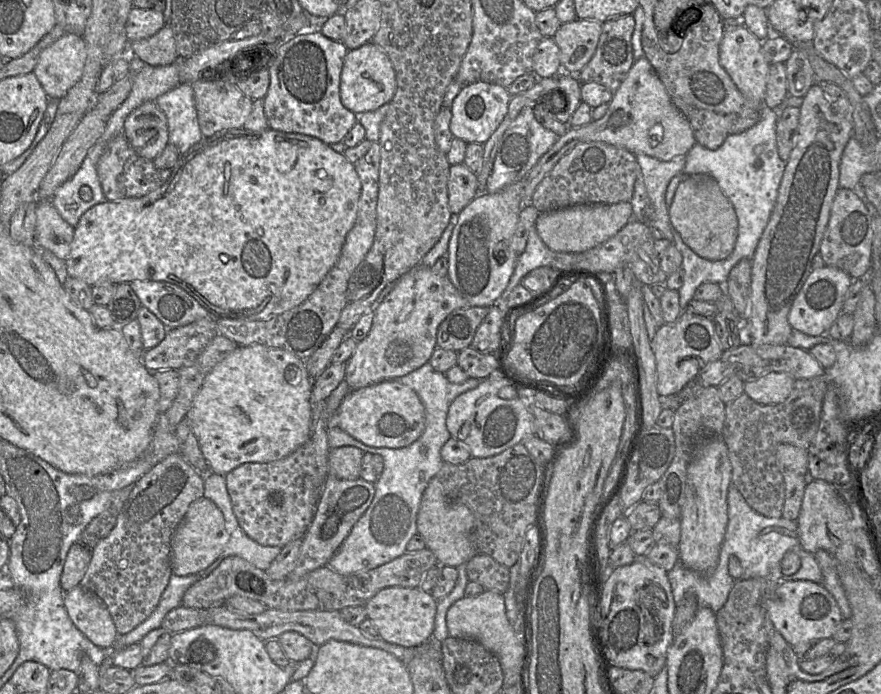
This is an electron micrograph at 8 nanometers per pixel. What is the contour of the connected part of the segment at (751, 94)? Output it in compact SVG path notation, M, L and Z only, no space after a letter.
M744 23L729 25L724 29L719 47L719 58L721 66L740 92L755 103L764 103L770 63L763 54L762 42L749 31Z

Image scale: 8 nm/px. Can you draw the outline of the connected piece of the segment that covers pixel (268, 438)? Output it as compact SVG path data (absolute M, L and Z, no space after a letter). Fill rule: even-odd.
M239 345L205 377L186 414L210 472L225 476L241 464L282 459L311 438L312 382L305 360L280 348Z

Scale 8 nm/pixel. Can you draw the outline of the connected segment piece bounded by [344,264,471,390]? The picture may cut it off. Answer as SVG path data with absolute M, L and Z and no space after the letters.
M421 264L395 282L394 288L373 312L368 335L357 342L354 353L345 363L344 380L350 390L394 380L427 363L437 347L437 330L442 321L455 309L471 307L448 276L439 276L432 268Z

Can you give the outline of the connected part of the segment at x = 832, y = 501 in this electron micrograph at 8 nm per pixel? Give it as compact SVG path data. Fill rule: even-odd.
M813 479L806 485L797 524L799 541L804 550L810 553L824 550L841 564L859 566L853 546L853 532L857 522L852 517L848 504L832 484Z

